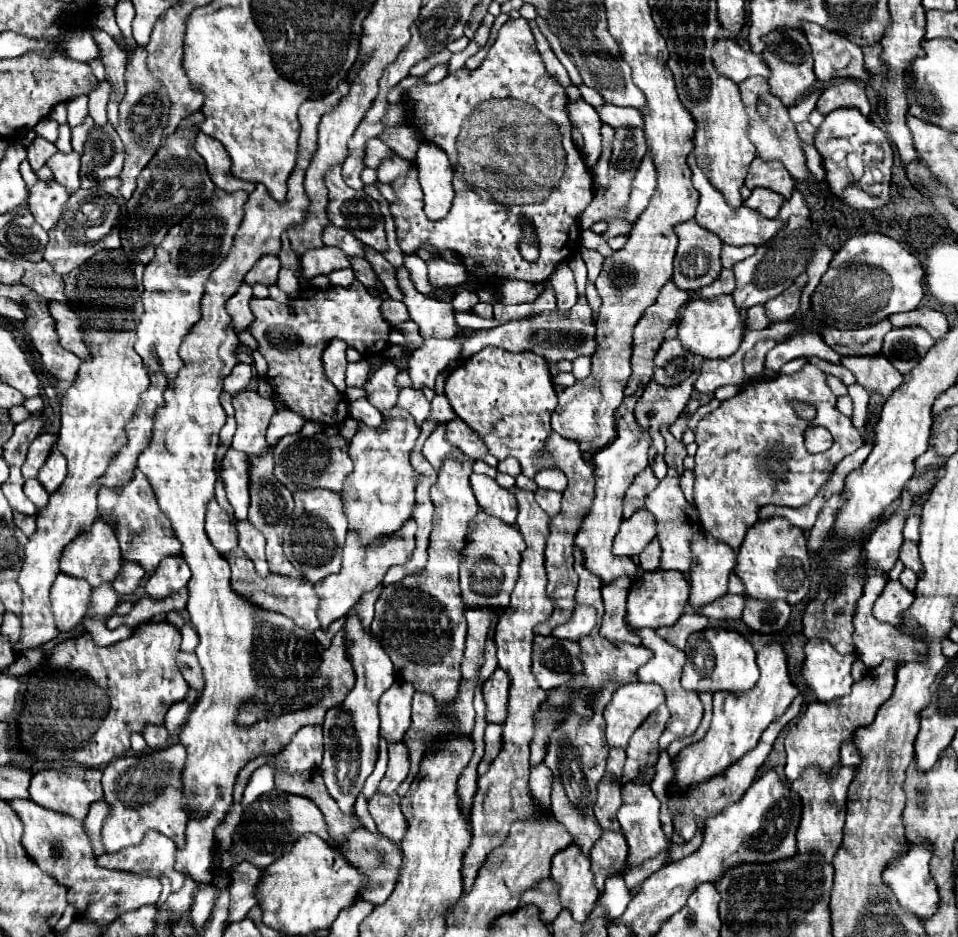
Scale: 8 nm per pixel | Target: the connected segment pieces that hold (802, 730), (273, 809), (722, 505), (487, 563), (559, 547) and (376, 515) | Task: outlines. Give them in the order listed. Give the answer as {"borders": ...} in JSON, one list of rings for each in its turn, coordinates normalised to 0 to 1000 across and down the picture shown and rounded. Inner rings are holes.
{"borders":[[[[926,704],[920,711],[913,713],[913,719],[901,721],[897,728],[890,730],[890,739],[882,745],[872,745],[870,749],[847,749],[840,758],[840,762],[834,764],[834,768],[824,777],[819,788],[819,800],[822,800],[822,818],[819,826],[824,835],[836,826],[838,820],[851,815],[857,820],[857,824],[865,824],[876,813],[876,800],[882,790],[888,790],[892,779],[899,775],[907,775],[913,768],[915,758],[924,747],[930,745],[934,734],[934,717],[938,707]]],[[[293,847],[293,852],[281,854],[277,852],[268,852],[264,858],[260,858],[252,871],[252,877],[247,879],[247,886],[243,890],[243,903],[239,909],[227,909],[229,920],[227,926],[231,928],[239,928],[245,920],[262,920],[268,926],[277,926],[283,920],[287,920],[289,916],[293,916],[295,911],[300,911],[306,903],[308,890],[320,890],[327,888],[337,896],[343,896],[341,890],[341,882],[339,875],[335,873],[335,867],[331,864],[331,860],[327,856],[323,856],[320,852],[312,852],[306,847]]],[[[840,388],[834,397],[819,401],[813,399],[807,406],[788,406],[780,408],[776,412],[776,418],[771,418],[767,425],[761,425],[753,429],[748,438],[738,442],[728,459],[725,459],[725,472],[730,476],[725,485],[725,540],[732,551],[732,561],[736,568],[746,572],[748,576],[761,581],[765,587],[771,587],[778,568],[790,557],[792,542],[796,540],[826,540],[834,542],[840,536],[849,534],[855,521],[863,514],[870,497],[878,493],[884,485],[890,485],[899,472],[901,465],[897,459],[888,453],[888,446],[880,444],[872,433],[872,420],[865,416],[861,408],[861,399],[853,395],[849,388]],[[826,427],[838,427],[844,431],[851,431],[853,446],[842,450],[836,448],[830,438],[824,433]],[[847,455],[859,455],[870,465],[870,476],[863,482],[857,485],[844,485],[838,474],[838,463]]],[[[504,544],[490,555],[490,568],[481,598],[481,638],[485,649],[527,649],[531,647],[531,634],[540,621],[544,589],[548,576],[540,561],[527,561],[519,553],[510,553]]],[[[575,461],[571,467],[569,480],[577,487],[579,497],[584,497],[594,512],[594,517],[588,525],[588,542],[581,551],[575,553],[575,570],[571,574],[571,585],[569,585],[569,608],[571,608],[571,617],[573,617],[571,632],[573,632],[573,638],[579,642],[579,653],[571,664],[561,668],[561,674],[567,679],[573,679],[579,668],[590,666],[596,660],[598,649],[600,649],[598,636],[600,636],[600,628],[602,628],[602,613],[598,608],[598,576],[600,576],[600,570],[602,570],[609,553],[615,549],[615,542],[619,536],[621,508],[619,508],[619,502],[615,499],[615,495],[611,495],[602,472],[598,472],[594,467],[586,467],[581,461]]],[[[412,433],[402,440],[402,453],[396,457],[385,457],[377,450],[375,461],[364,476],[364,489],[368,491],[371,499],[360,510],[358,523],[354,527],[364,566],[375,570],[379,583],[398,572],[414,568],[429,553],[435,506],[427,495],[427,482],[431,480],[435,465],[437,457],[431,450],[431,444],[425,438]]]]}

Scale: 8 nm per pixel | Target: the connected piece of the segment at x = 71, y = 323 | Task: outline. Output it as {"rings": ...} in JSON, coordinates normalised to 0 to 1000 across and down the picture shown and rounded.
{"rings":[[[53,322],[51,324],[55,339],[59,342],[59,356],[64,359],[64,369],[78,376],[85,384],[93,384],[95,376],[89,369],[89,359],[85,354],[85,339],[80,333],[66,322]]]}

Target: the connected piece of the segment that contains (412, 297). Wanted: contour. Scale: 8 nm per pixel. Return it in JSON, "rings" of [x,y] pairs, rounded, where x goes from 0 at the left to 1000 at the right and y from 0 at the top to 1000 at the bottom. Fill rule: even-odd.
{"rings":[[[423,284],[414,286],[412,297],[414,297],[414,305],[421,314],[421,324],[425,327],[429,342],[433,342],[437,346],[439,359],[444,363],[446,361],[469,361],[471,363],[483,354],[483,352],[479,352],[479,346],[475,344],[473,324],[452,320],[444,314],[437,314],[433,309],[431,301],[427,299]]]}

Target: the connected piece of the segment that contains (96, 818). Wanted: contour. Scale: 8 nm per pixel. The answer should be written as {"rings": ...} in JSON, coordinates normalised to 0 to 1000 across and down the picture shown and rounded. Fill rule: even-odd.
{"rings":[[[103,854],[95,860],[93,871],[89,873],[89,888],[93,890],[93,896],[97,901],[97,914],[105,914],[108,911],[108,899],[105,899],[105,882],[110,877],[114,869],[114,862],[110,858],[110,854]]]}

